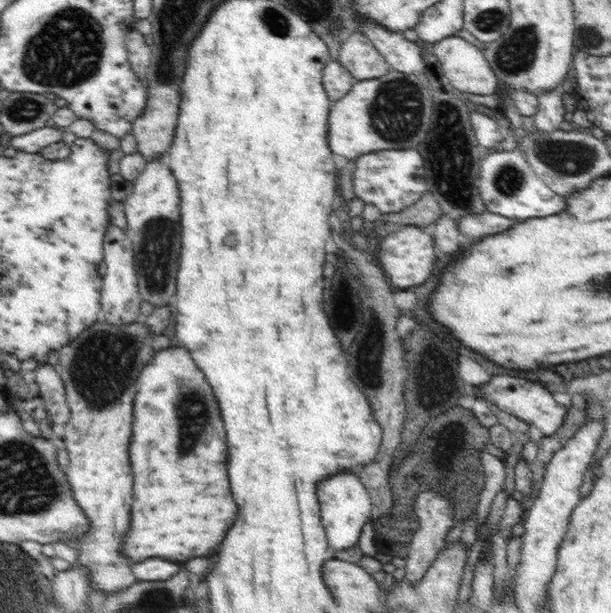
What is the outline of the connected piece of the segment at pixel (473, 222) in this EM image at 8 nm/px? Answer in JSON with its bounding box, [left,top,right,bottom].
[457,211,518,237]

